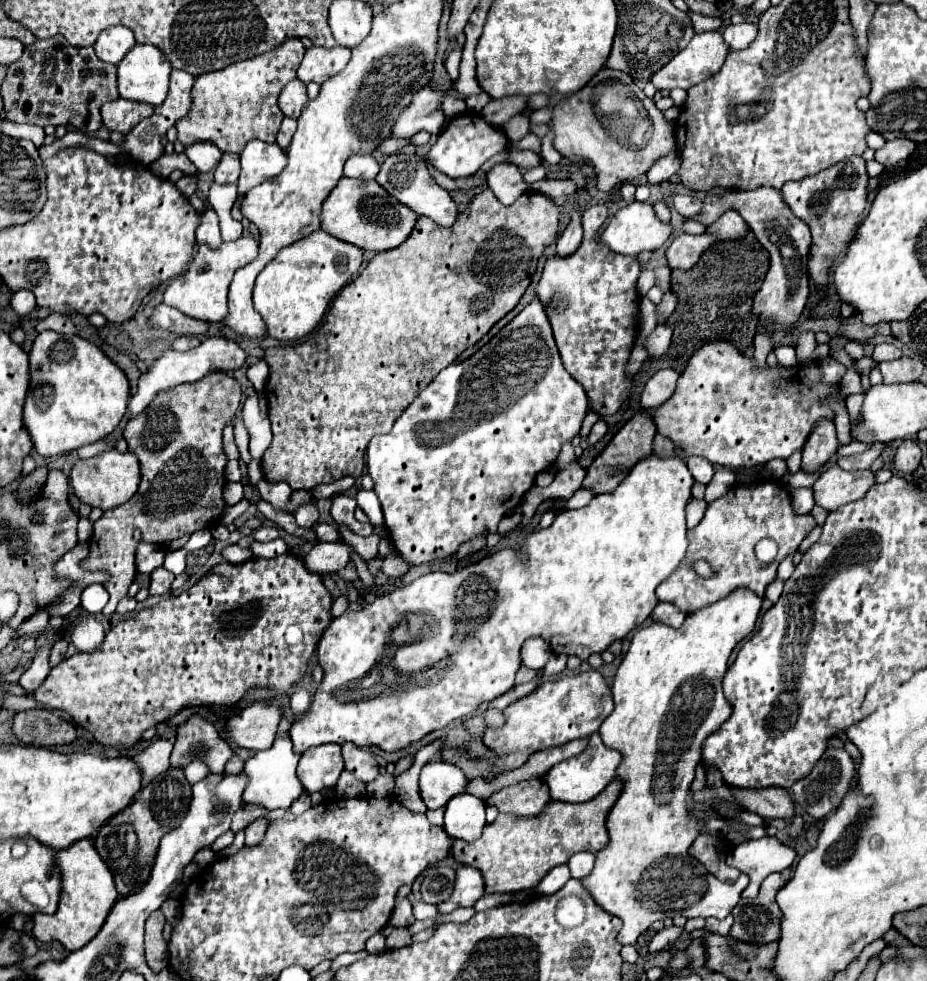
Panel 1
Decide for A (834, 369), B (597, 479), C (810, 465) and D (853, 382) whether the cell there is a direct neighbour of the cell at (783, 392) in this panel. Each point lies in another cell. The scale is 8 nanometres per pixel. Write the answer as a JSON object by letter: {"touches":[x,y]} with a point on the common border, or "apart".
{"A":{"touches":[822,376]},"B":{"touches":[654,423]},"C":{"touches":[813,429]},"D":{"touches":[840,391]}}

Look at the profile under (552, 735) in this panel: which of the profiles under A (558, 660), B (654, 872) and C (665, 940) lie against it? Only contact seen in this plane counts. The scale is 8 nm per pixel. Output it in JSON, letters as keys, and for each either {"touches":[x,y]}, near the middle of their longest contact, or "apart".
{"A":{"touches":[555,676]},"B":{"touches":[612,708]},"C":"apart"}

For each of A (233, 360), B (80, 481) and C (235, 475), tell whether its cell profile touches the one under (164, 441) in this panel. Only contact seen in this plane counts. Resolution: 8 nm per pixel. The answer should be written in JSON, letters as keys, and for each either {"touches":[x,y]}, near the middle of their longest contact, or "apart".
{"A":{"touches":[174,386]},"B":{"touches":[139,483]},"C":{"touches":[224,472]}}

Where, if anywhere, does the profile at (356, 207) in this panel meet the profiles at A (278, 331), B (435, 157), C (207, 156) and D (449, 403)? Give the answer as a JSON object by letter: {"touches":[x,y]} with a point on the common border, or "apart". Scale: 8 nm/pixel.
{"A":{"touches":[342,239]},"B":"apart","C":"apart","D":"apart"}

